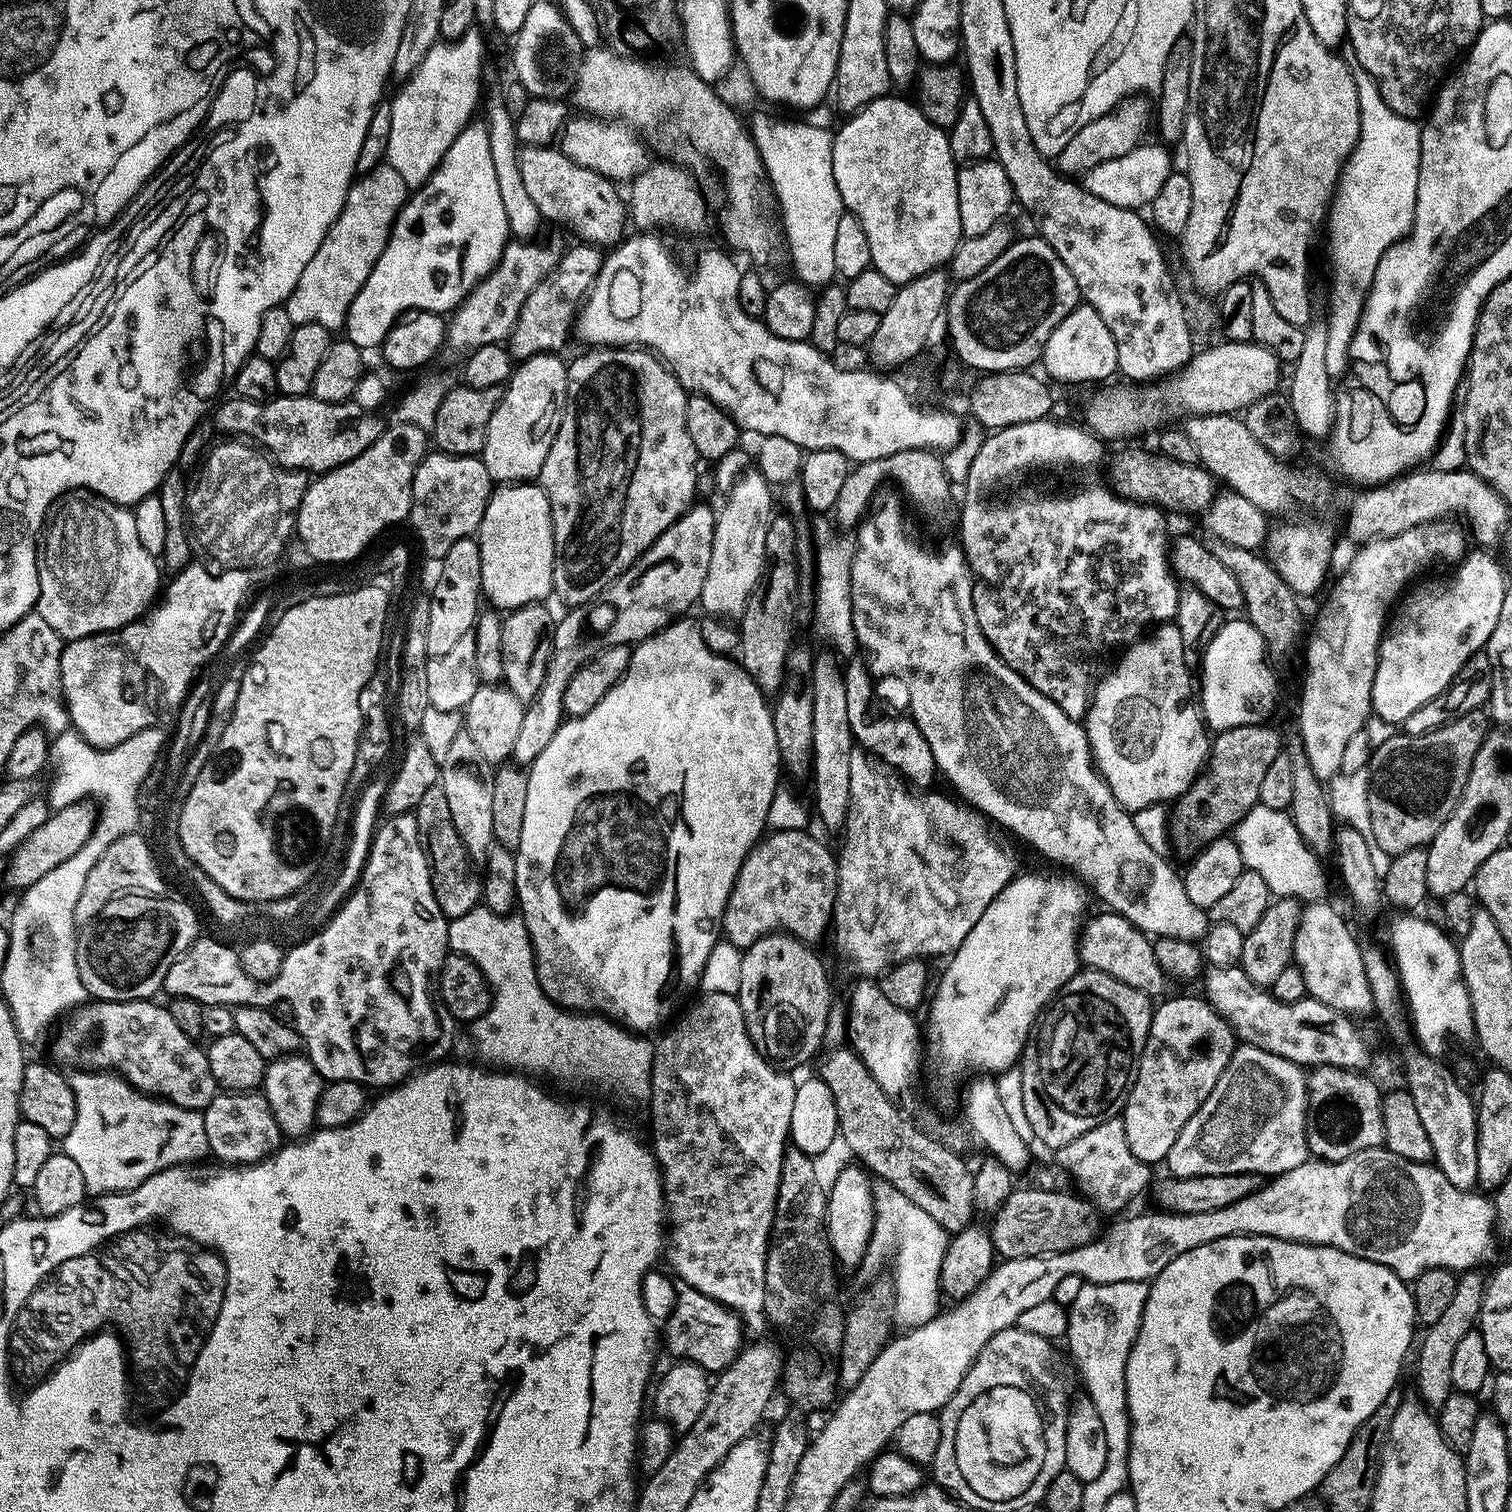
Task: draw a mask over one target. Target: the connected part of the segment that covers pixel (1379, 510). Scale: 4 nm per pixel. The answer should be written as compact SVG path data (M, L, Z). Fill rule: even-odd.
M1436 467L1422 469L1401 473L1385 484L1357 491L1360 493L1353 498L1346 520L1346 532L1354 543L1367 543L1377 536L1393 536L1415 525L1449 517L1453 515L1452 512L1464 514L1469 533L1474 540L1476 538L1482 543L1479 545L1492 546L1488 544L1501 539L1509 523L1509 509L1504 499L1488 483L1464 468L1452 471Z

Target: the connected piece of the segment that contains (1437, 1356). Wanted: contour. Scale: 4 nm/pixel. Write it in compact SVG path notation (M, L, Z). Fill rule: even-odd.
M1469 1270L1467 1272L1459 1273L1456 1289L1454 1290L1454 1298L1446 1306L1446 1311L1440 1315L1438 1322L1427 1325L1426 1331L1428 1332L1424 1336L1424 1341L1419 1344L1414 1352L1414 1360L1416 1356L1416 1392L1415 1395L1419 1397L1421 1401L1429 1409L1438 1410L1446 1402L1446 1398L1452 1391L1452 1383L1450 1382L1450 1365L1454 1359L1454 1349L1458 1347L1458 1341L1460 1341L1465 1334L1473 1331L1477 1327L1480 1318L1480 1307L1482 1306L1482 1298L1484 1297L1484 1285L1486 1283L1485 1273L1480 1273L1480 1270Z

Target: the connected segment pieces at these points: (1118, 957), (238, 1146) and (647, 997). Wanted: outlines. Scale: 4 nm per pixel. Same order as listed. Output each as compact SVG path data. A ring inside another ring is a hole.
M1111 910L1103 911L1092 921L1089 919L1079 933L1079 963L1085 969L1105 972L1107 976L1113 976L1115 980L1122 981L1126 986L1145 992L1149 998L1163 997L1164 987L1170 984L1170 977L1162 970L1162 966L1158 966L1158 958L1154 958L1153 941L1134 927L1126 917Z
M221 1091L202 1110L208 1151L219 1163L229 1166L256 1164L271 1156L282 1144L282 1133L263 1091Z
M692 618L674 620L656 635L635 645L624 677L608 691L606 698L602 698L594 710L565 719L550 746L538 754L526 772L528 785L526 814L522 818L522 842L514 849L518 912L528 927L528 937L532 939L536 977L542 990L562 1008L607 1016L637 1034L648 1034L668 1015L671 1017L672 1007L679 1002L680 995L687 988L701 983L706 958L718 942L718 925L724 917L730 890L748 852L765 835L770 798L774 798L782 777L772 709L765 693L731 655L723 656L706 646L699 619L688 619Z

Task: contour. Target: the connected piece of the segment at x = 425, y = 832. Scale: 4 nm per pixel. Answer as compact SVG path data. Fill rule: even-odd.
M439 786L426 790L426 794L418 798L414 815L418 822L420 845L428 856L432 893L438 906L448 919L469 913L481 903L482 880L479 875L472 873L473 861L468 858L462 838L458 838L458 830L454 830L454 818L450 818L450 805L446 803L446 790Z

